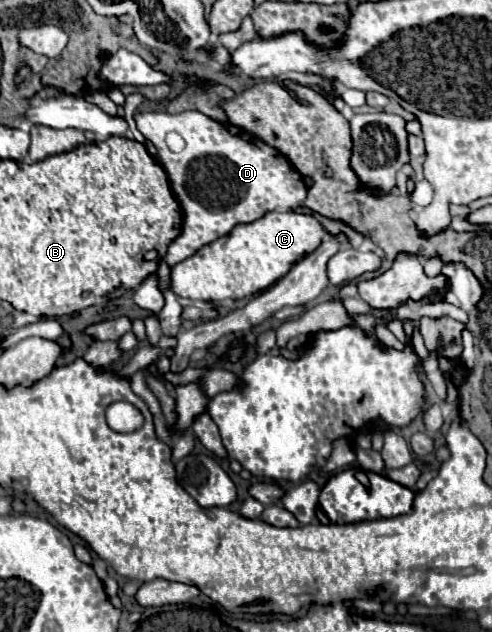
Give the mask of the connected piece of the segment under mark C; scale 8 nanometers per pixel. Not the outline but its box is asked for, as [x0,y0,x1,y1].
[170,211,324,301]

